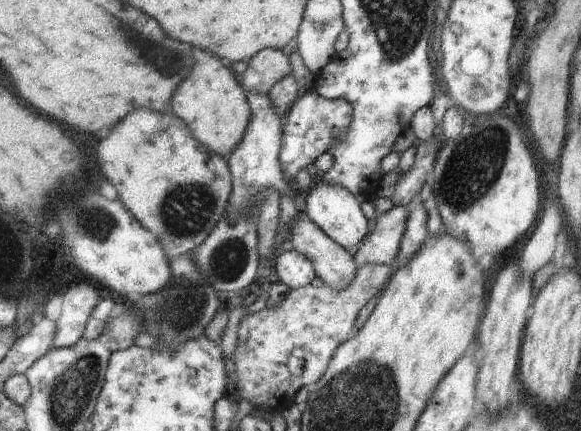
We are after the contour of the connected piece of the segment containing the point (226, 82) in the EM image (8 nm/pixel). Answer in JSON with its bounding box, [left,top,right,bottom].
[171,49,250,157]

